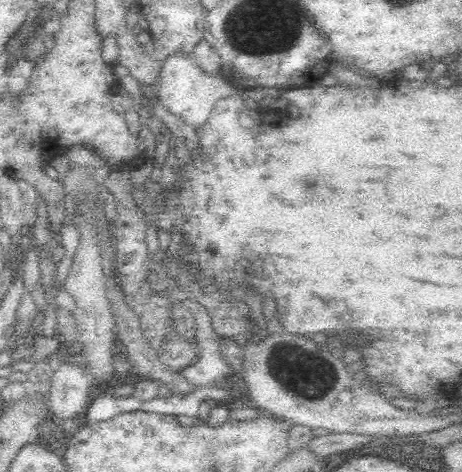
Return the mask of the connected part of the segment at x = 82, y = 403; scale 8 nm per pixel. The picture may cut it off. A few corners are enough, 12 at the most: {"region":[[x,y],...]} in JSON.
{"region":[[60,364],[51,416],[82,417],[94,395],[84,366]]}

